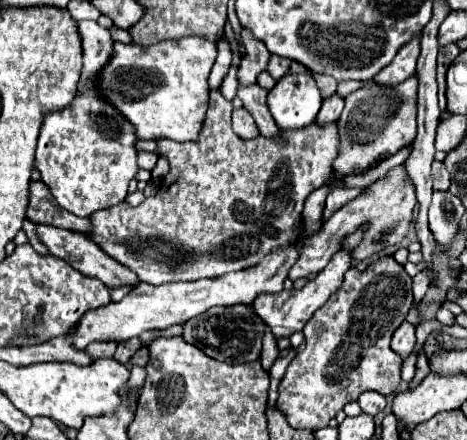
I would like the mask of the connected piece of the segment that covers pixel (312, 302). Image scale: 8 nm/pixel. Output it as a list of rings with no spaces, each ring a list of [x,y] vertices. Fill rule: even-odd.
[[[358,230],[354,236],[348,236],[344,240],[344,250],[336,252],[334,258],[328,262],[328,266],[314,280],[310,280],[304,288],[282,290],[280,294],[260,294],[260,298],[256,298],[256,304],[252,304],[252,306],[254,306],[256,314],[266,322],[266,326],[270,326],[270,332],[274,334],[276,340],[278,338],[290,338],[294,332],[300,332],[306,326],[306,322],[314,316],[314,312],[330,298],[330,294],[340,288],[340,284],[344,280],[344,274],[346,274],[346,270],[350,268],[350,262],[352,262],[348,250],[352,250],[352,246],[356,242],[360,242],[360,234],[362,234],[362,230]]]

